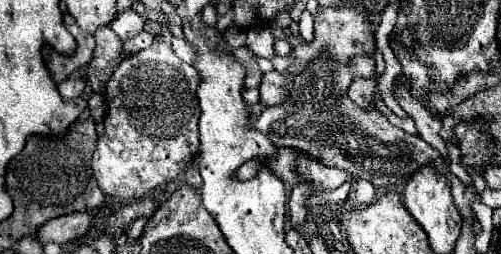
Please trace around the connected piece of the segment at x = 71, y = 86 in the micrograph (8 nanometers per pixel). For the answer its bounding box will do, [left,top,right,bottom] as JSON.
[58,75,86,101]

